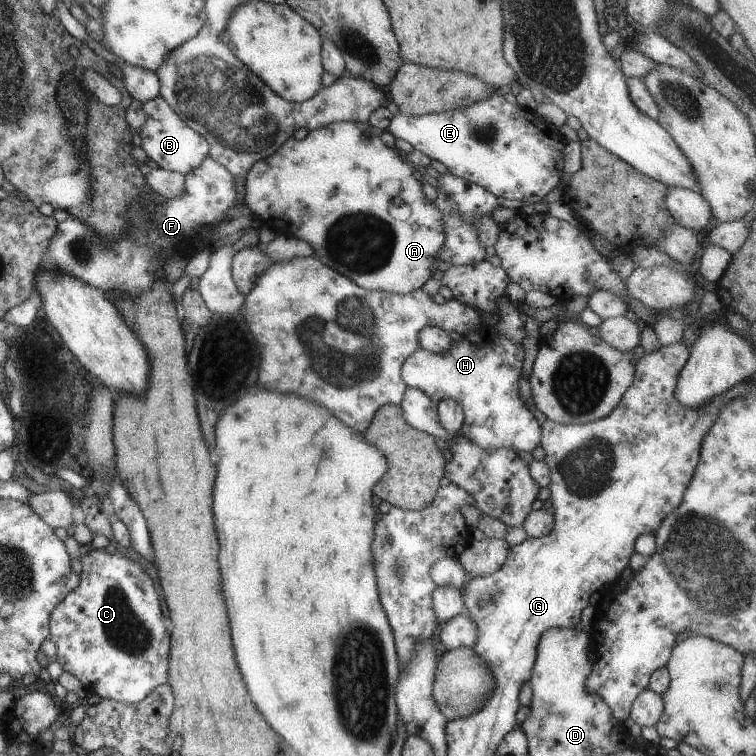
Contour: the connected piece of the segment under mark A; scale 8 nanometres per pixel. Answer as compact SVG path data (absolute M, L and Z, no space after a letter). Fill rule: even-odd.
M339 121L331 122L331 124L327 124L323 128L317 128L317 130L311 130L303 140L295 140L292 136L287 138L273 154L270 154L266 159L254 162L253 166L248 170L244 178L243 204L258 218L268 218L269 228L271 229L275 228L275 224L279 222L279 217L281 216L281 224L283 224L283 232L285 234L309 244L315 257L320 259L330 269L336 270L341 276L349 278L357 286L365 290L381 290L381 292L389 294L405 294L412 290L420 289L437 269L440 262L439 258L437 258L437 252L443 246L445 230L443 230L443 220L441 220L439 210L433 206L433 202L425 198L421 190L422 182L415 178L415 167L405 158L403 153L391 150L389 146L385 146L377 133L378 131L373 129L368 123ZM402 204L409 208L409 216L405 220L396 220L391 216L389 206L401 206Z

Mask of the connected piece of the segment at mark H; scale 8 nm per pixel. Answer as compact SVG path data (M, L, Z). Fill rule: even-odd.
M483 320L465 334L459 342L453 341L451 350L445 350L441 354L417 348L399 368L403 384L409 388L421 390L429 400L436 404L441 398L455 400L463 410L463 424L460 426L461 436L469 440L471 444L479 446L481 450L511 450L512 452L531 452L540 445L541 428L531 412L525 408L523 400L519 398L517 380L521 374L521 361L523 360L523 345L513 344L509 338L501 336L495 325L490 325Z

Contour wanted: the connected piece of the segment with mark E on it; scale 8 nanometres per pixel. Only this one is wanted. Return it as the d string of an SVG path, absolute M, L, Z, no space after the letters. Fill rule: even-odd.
M495 93L465 108L446 110L439 114L429 113L412 117L399 112L392 116L386 131L395 138L405 140L421 154L441 162L447 172L453 176L481 186L497 198L527 200L529 203L539 202L550 190L560 184L563 148L567 141L559 133L558 127L543 121L535 110L511 104Z

